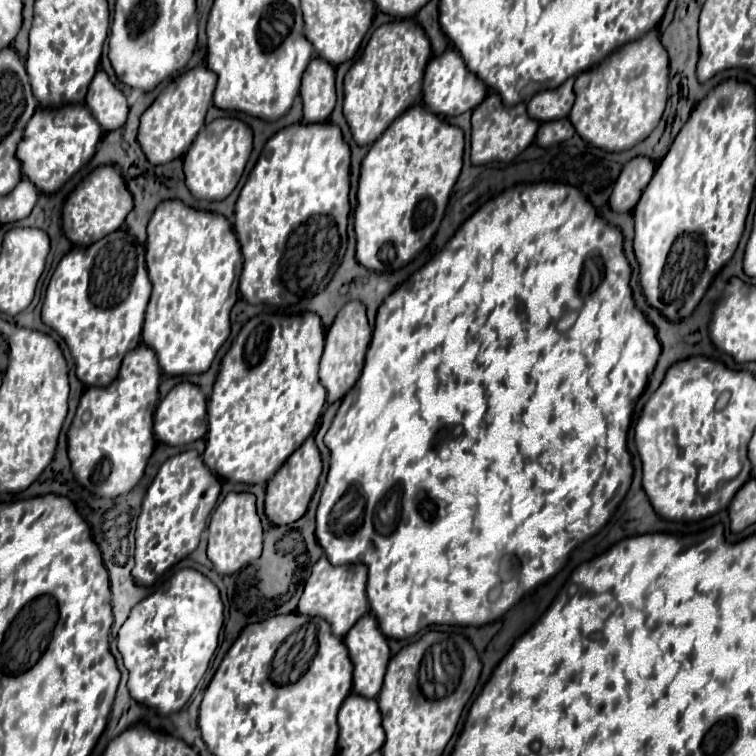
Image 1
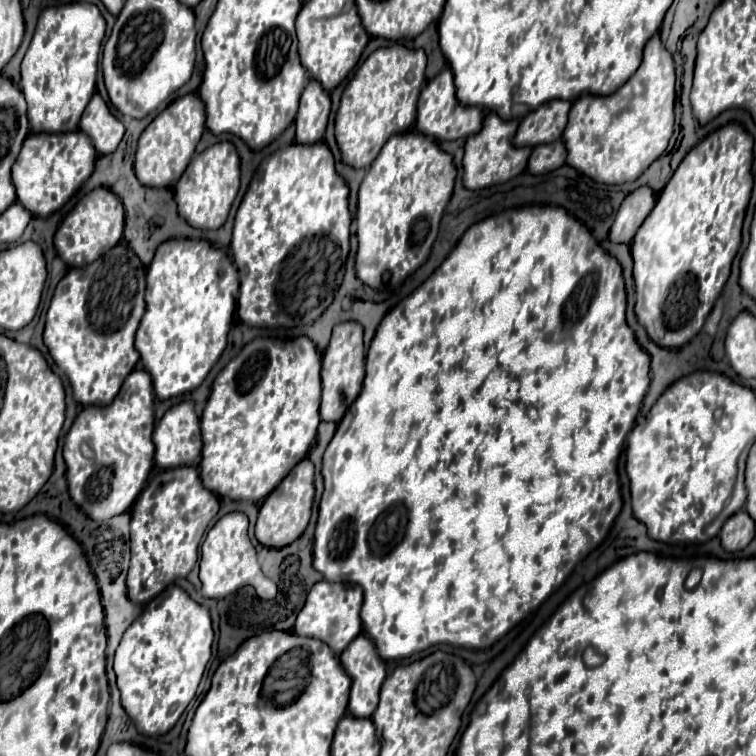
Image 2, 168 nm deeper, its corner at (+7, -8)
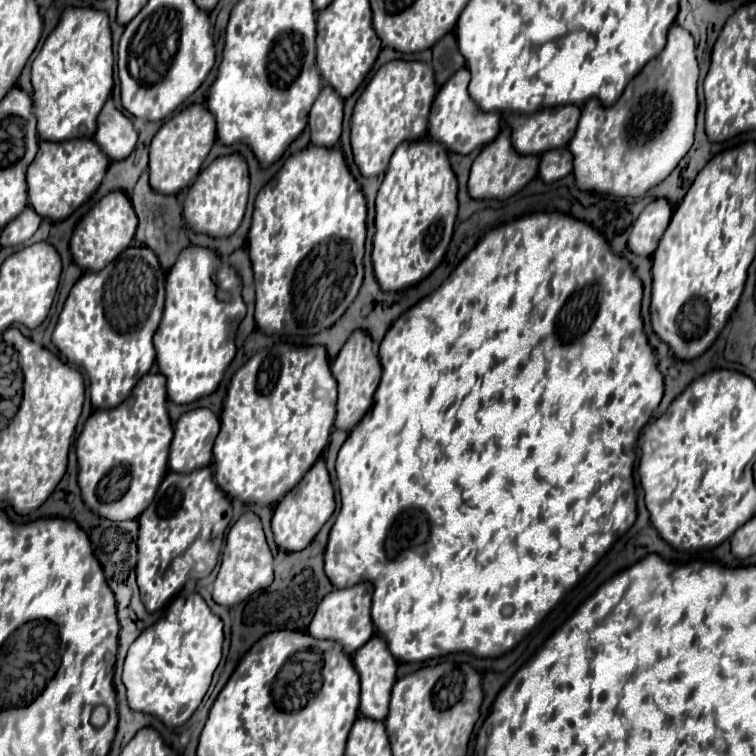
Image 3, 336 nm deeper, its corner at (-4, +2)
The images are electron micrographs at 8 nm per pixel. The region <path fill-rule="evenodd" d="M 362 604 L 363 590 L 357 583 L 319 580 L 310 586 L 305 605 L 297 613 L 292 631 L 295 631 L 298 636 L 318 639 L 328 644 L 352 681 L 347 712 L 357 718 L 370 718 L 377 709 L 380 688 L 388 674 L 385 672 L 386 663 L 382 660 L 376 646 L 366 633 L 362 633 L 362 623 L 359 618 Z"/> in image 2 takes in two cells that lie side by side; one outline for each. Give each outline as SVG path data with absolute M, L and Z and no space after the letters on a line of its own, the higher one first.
M319 580L310 586L309 594L305 599L305 605L297 613L295 625L292 631L298 636L318 639L328 644L330 650L339 657L345 648L358 636L362 634L361 618L359 611L363 604L363 590L357 583L329 582Z
M366 633L358 634L338 658L352 681L347 712L357 718L370 718L375 713L375 709L377 709L380 699L380 688L388 675L385 672L385 661L382 660L376 646L374 646L374 643Z

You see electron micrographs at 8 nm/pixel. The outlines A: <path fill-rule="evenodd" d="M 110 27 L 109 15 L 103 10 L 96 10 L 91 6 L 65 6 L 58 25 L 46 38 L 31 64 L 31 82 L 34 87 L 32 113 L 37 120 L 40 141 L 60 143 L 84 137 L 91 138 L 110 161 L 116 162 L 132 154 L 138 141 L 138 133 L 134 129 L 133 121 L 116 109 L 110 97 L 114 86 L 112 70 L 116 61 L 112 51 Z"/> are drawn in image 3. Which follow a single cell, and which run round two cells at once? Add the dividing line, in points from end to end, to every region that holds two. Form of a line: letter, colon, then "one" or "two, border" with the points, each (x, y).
A: two, border (109, 96), (97, 115), (93, 138)

